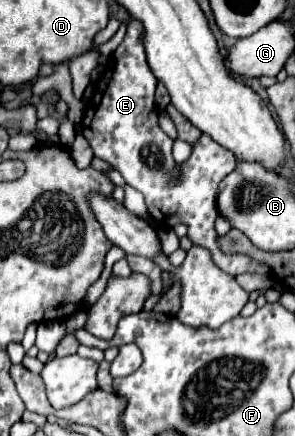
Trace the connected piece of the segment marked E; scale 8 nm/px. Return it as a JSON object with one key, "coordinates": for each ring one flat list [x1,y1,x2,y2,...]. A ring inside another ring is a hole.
{"coordinates":[[138,21,128,23,128,31,118,49,110,55,106,71,96,83,96,93,92,103,88,103,82,117,82,135,88,139,96,157,104,159,110,167,118,169,128,185,138,189,148,205,150,215,156,223,162,223,168,215,170,221,184,223,188,227,188,237,194,245,210,251,212,261,218,263,228,275,240,275,248,271,260,271,264,265,254,263,246,255,224,255,216,247,214,219,218,217,216,195,220,181,236,167,236,157,222,149,216,141,202,135,194,145,194,151,188,161,176,163,172,157,172,139,158,127,158,109,154,105,156,77,152,75,144,47,140,41,142,25],[180,171,180,177,172,181,172,173]]}

